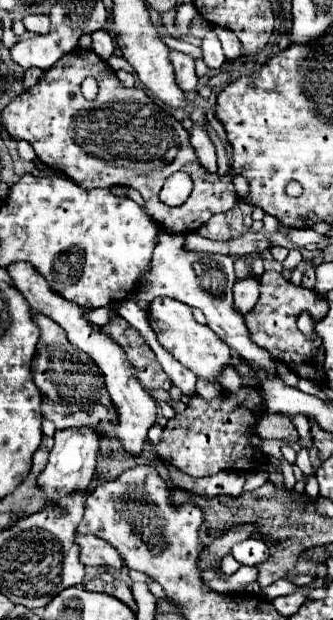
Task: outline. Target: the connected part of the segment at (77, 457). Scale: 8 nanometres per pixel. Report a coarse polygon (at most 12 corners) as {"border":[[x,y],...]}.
{"border":[[55,432],[39,484],[55,502],[93,478],[101,432]]}

